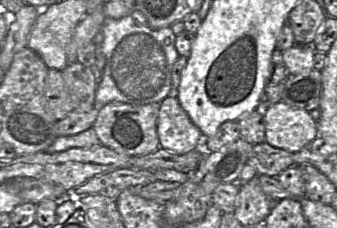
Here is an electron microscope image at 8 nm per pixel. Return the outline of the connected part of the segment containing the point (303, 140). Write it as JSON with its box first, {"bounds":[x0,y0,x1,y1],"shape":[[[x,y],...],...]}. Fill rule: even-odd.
{"bounds":[264,101,318,153],"shape":[[[280,101],[264,114],[265,142],[291,153],[299,152],[318,136],[317,122],[308,111]]]}

